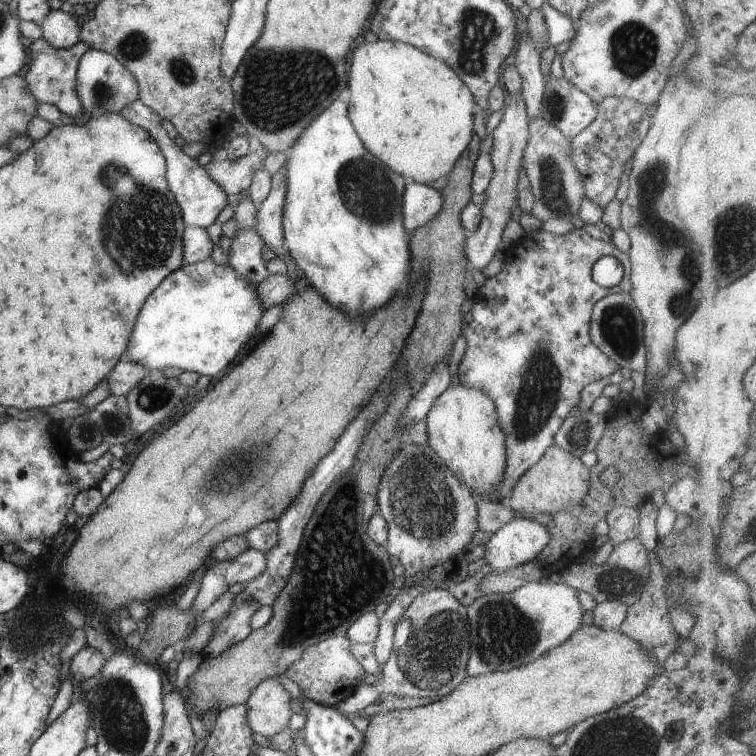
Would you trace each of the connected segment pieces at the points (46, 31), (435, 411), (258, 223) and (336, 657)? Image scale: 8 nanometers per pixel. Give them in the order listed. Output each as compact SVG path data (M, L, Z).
M49 9L49 14L43 18L40 27L42 38L53 48L63 49L79 42L79 21L73 20L70 14L60 9Z
M460 383L448 386L445 392L439 394L425 415L427 445L437 453L437 456L443 460L443 464L457 479L461 480L467 488L474 490L483 500L486 500L484 495L500 483L500 477L504 471L504 439L502 431L497 426L496 417L496 407L491 397L479 388L467 387Z
M283 166L271 175L270 189L267 198L257 206L257 215L253 225L259 238L263 240L273 254L279 259L288 256L283 246L282 212L285 200L285 170Z
M345 634L330 636L305 648L301 658L290 664L283 675L293 684L297 684L300 692L303 692L309 700L318 703L323 710L333 707L355 691L362 684L363 676L366 674L361 664L353 658L351 645L352 642Z

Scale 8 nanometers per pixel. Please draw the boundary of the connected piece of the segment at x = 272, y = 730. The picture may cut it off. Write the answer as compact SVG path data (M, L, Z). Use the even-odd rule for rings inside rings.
M277 677L261 680L244 702L247 708L247 726L255 734L268 739L287 729L287 722L292 714L289 693L279 684Z

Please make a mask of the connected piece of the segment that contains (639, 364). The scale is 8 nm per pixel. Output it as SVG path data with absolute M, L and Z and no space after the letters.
M612 293L601 298L592 309L588 336L598 350L615 362L619 368L630 371L645 372L646 349L644 346L644 323L640 313L633 305L629 293Z

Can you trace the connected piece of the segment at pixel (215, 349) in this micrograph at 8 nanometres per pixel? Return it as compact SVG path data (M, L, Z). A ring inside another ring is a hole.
M207 257L201 262L181 265L170 272L161 284L145 298L141 310L133 323L133 330L125 348L125 356L129 362L141 364L145 371L162 370L162 368L177 368L195 372L200 376L217 377L219 373L241 350L245 340L253 336L261 316L261 300L257 296L257 283L247 282L245 278L237 276L237 272L229 264L216 264Z

